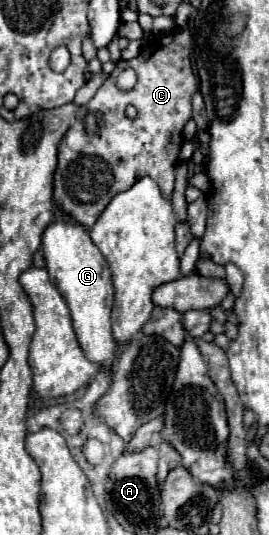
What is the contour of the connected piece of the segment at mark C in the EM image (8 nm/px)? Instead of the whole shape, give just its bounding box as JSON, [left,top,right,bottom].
[54,27,198,229]

